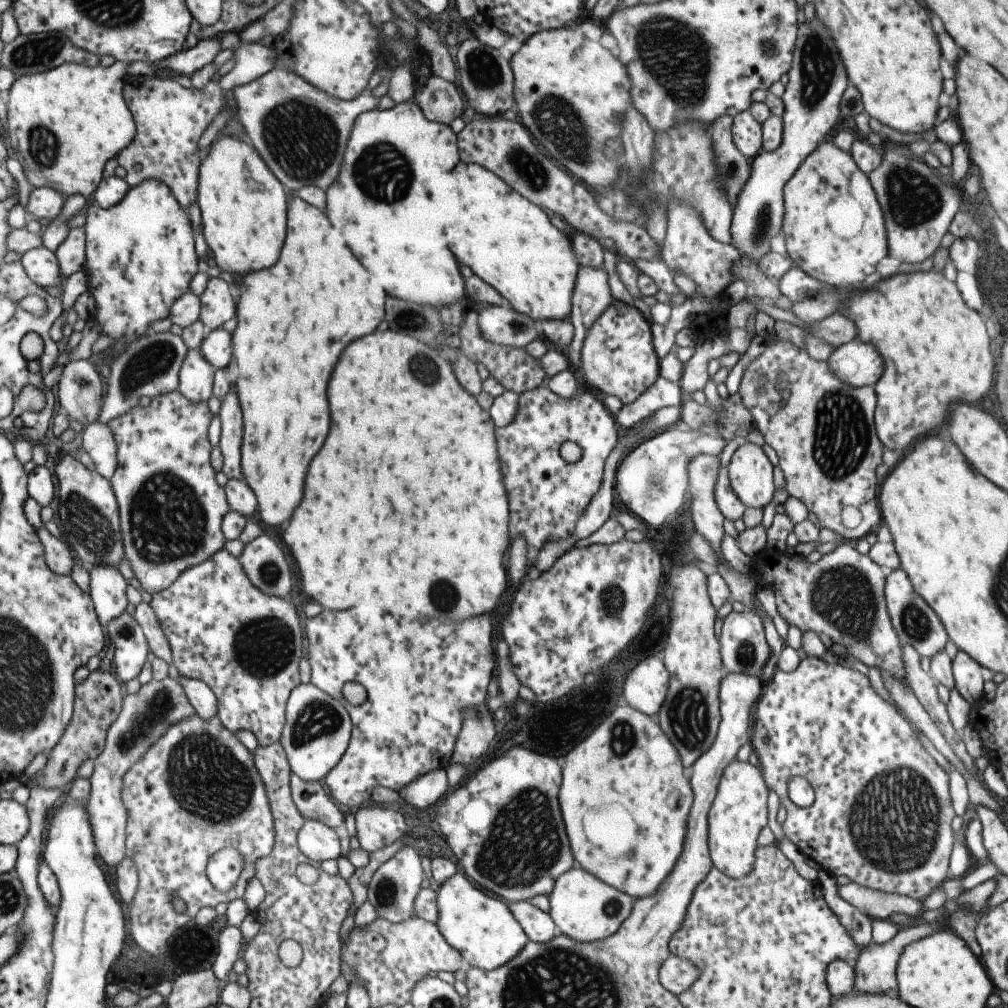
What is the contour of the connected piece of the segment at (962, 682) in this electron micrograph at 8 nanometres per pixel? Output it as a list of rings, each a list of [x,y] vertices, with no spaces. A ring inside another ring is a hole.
[[[958,650],[950,660],[954,687],[970,705],[982,694],[985,669],[964,650]]]

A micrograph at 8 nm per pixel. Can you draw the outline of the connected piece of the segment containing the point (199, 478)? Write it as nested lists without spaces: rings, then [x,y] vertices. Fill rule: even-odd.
[[[178,391],[162,394],[153,397],[147,407],[142,408],[135,405],[120,417],[110,420],[107,424],[112,430],[116,444],[116,467],[113,476],[108,480],[113,491],[118,508],[118,525],[120,526],[122,547],[124,558],[129,562],[134,577],[139,581],[140,588],[149,592],[158,593],[166,589],[186,568],[198,565],[207,560],[212,554],[222,549],[225,541],[222,535],[220,524],[223,516],[230,510],[228,507],[223,486],[217,484],[214,479],[215,471],[210,463],[211,444],[207,439],[207,427],[209,426],[210,414],[205,403],[192,405],[186,398],[181,396]]]

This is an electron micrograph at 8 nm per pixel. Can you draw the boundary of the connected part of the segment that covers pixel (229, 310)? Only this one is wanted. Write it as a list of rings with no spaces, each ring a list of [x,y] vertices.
[[[209,277],[200,300],[198,320],[207,328],[219,329],[235,314],[235,302],[229,293],[229,284],[220,277]]]

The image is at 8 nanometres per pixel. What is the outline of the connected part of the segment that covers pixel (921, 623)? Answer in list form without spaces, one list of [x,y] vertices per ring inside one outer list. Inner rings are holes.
[[[897,568],[887,573],[883,592],[891,626],[901,643],[910,644],[919,656],[925,656],[925,658],[943,649],[948,638],[941,621],[927,606],[927,603],[918,594],[915,594],[903,570]]]

